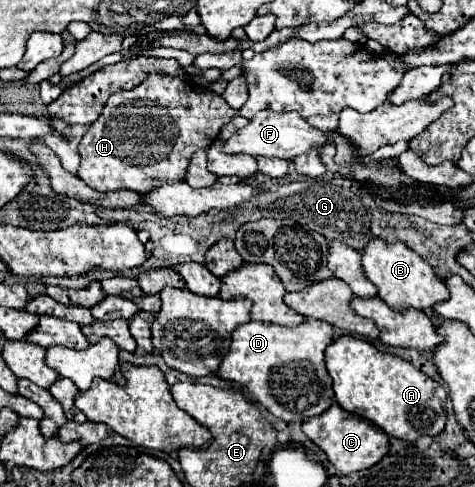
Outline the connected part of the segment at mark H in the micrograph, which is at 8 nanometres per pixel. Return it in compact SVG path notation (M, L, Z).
M152 73L138 87L112 95L104 105L102 115L88 127L78 147L82 155L78 177L96 191L130 189L138 193L162 187L166 183L184 181L192 155L200 149L208 149L214 139L218 139L220 129L232 121L232 115L236 117L238 109L232 109L224 97L212 93L210 89L198 89L184 79Z

